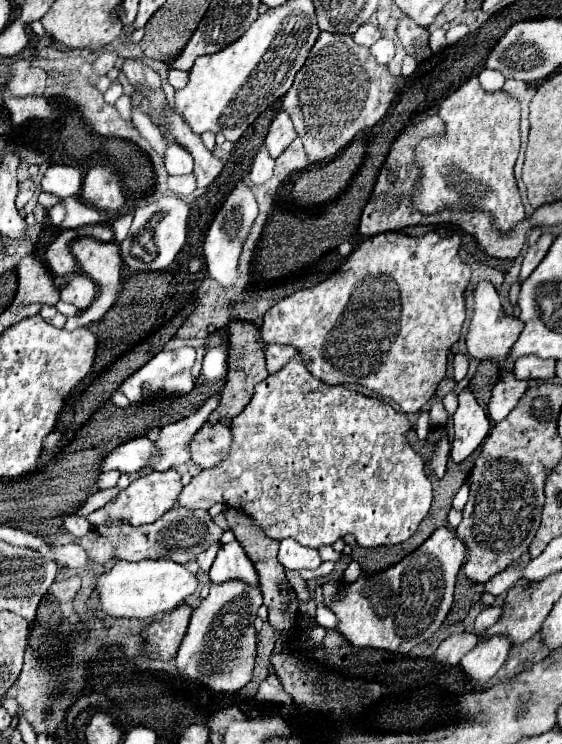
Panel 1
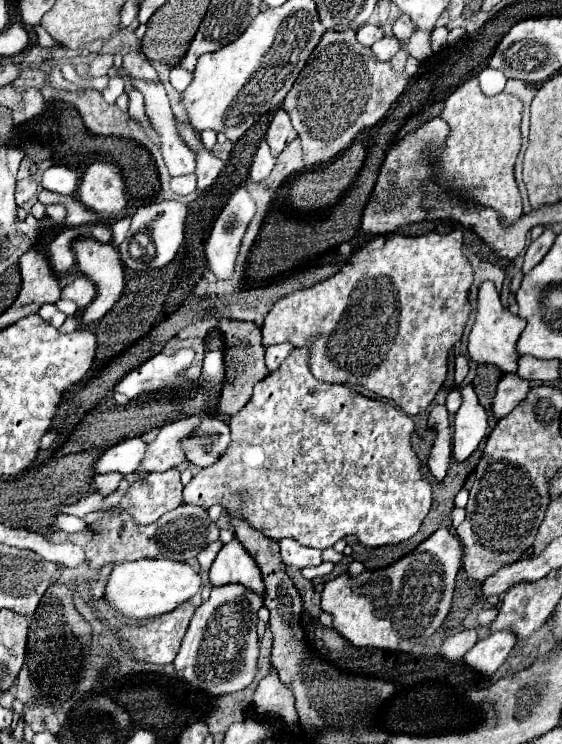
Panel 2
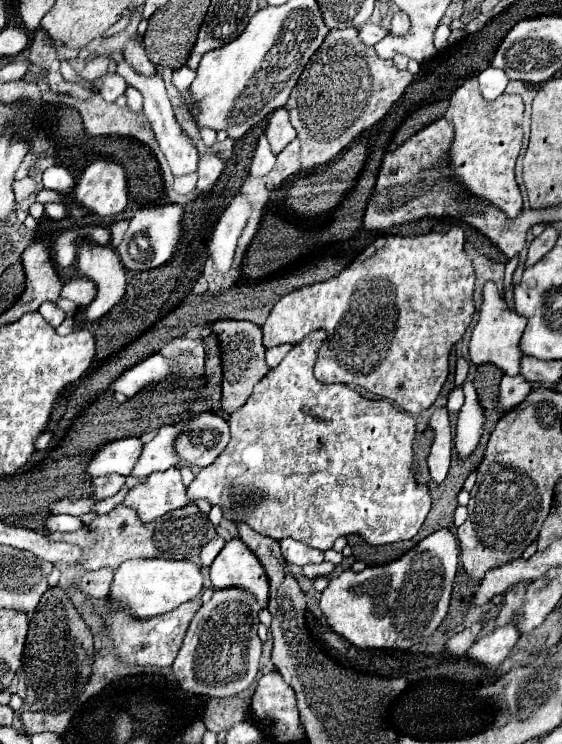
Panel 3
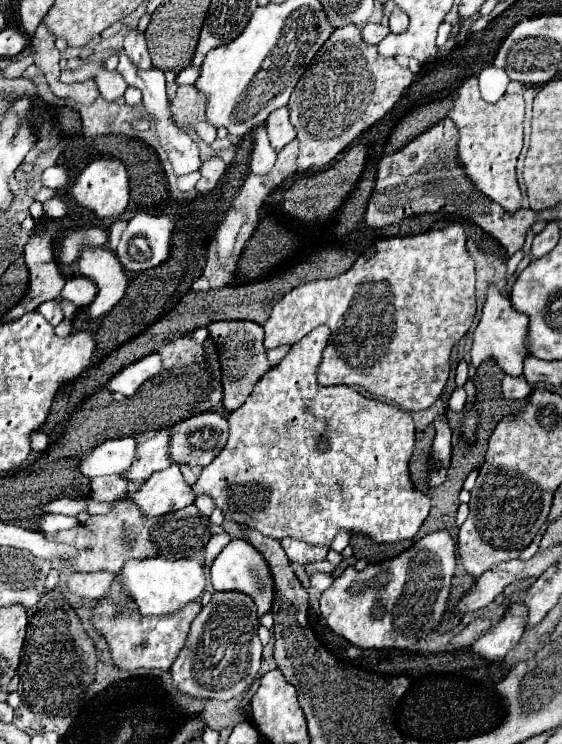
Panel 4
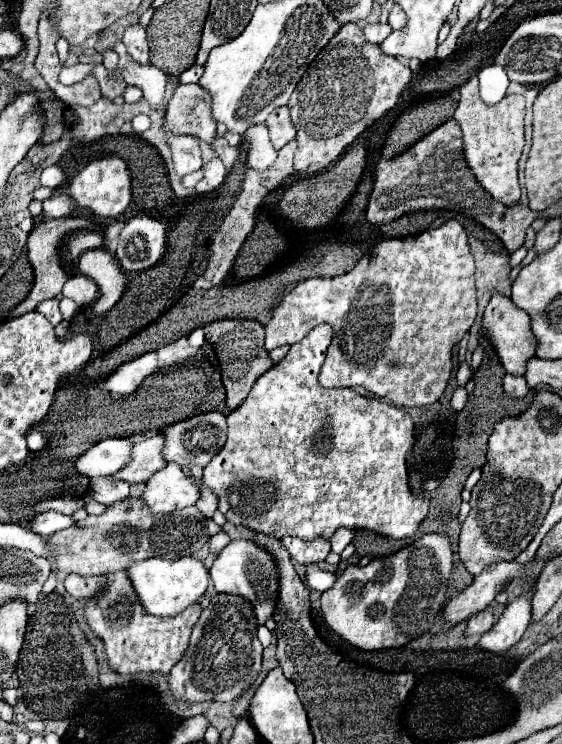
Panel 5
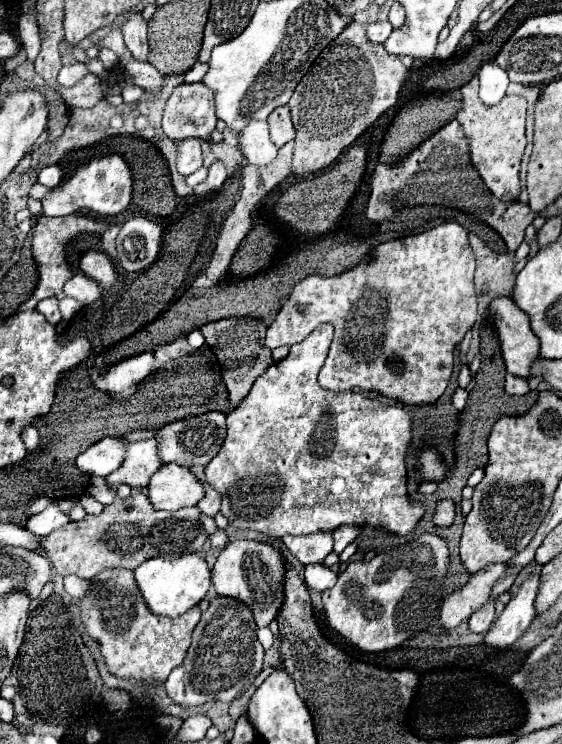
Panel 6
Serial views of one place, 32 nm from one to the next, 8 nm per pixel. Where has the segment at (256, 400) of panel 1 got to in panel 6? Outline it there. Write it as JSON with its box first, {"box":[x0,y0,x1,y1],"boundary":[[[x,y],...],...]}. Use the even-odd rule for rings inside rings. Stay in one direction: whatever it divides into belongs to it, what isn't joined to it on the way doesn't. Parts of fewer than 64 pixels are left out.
{"box":[206,324,424,538],"boundary":[[[322,324],[320,328],[316,328],[316,332],[312,332],[312,336],[308,336],[300,344],[292,346],[290,354],[284,360],[274,362],[264,374],[260,374],[256,378],[250,394],[226,416],[228,436],[220,448],[220,452],[206,466],[206,482],[222,494],[222,514],[230,520],[232,526],[258,530],[262,534],[282,538],[286,534],[298,536],[298,534],[308,534],[308,532],[316,532],[316,530],[332,532],[342,524],[348,524],[348,526],[366,526],[368,524],[368,526],[386,528],[388,532],[404,536],[404,534],[410,534],[414,530],[414,526],[418,524],[418,520],[422,518],[424,506],[410,502],[410,498],[406,494],[406,462],[404,460],[406,460],[406,452],[412,444],[410,414],[402,406],[390,406],[390,404],[384,404],[376,398],[368,398],[358,392],[332,392],[332,390],[320,388],[316,376],[326,360],[330,342],[332,342],[332,326]]]}

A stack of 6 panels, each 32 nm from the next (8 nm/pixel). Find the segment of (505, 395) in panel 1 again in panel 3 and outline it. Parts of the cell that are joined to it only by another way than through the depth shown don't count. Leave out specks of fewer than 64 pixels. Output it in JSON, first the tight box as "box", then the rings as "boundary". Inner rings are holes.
{"box":[500,376,532,408],"boundary":[[[504,376],[500,384],[500,404],[502,408],[512,408],[520,404],[528,394],[532,386],[522,376]]]}

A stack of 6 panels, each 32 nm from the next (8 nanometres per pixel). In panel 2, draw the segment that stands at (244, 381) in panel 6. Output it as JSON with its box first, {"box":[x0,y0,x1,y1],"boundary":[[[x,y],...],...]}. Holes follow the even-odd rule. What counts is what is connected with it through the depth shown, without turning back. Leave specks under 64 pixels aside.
{"box":[214,320,268,416],"boundary":[[[220,320],[216,330],[222,332],[224,338],[224,366],[226,366],[226,380],[222,386],[220,406],[214,412],[216,416],[232,416],[246,406],[246,400],[252,396],[252,388],[256,382],[268,376],[268,368],[264,364],[264,344],[262,332],[254,322],[238,322],[238,320]]]}

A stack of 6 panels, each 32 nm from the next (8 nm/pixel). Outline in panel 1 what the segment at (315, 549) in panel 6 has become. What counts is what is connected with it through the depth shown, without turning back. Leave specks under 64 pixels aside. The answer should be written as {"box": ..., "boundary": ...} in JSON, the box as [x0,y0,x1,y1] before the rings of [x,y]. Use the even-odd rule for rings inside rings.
{"box":[278,538,322,570],"boundary":[[[286,538],[280,542],[278,560],[284,568],[290,568],[290,570],[304,570],[304,568],[312,570],[312,568],[318,568],[322,564],[318,550],[306,548],[292,538]]]}

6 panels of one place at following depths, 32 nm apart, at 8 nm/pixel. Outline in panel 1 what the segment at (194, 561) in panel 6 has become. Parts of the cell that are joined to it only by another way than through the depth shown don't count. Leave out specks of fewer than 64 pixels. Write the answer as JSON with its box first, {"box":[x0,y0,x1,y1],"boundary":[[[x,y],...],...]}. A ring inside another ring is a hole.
{"box":[94,560,198,618],"boundary":[[[172,560],[116,562],[110,572],[94,576],[94,588],[100,590],[100,606],[104,612],[116,618],[152,618],[192,596],[198,588],[198,578],[184,564]]]}

